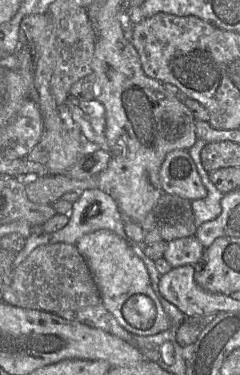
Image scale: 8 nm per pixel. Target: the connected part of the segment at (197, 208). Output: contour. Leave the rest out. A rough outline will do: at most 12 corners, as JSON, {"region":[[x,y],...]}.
{"region":[[202,165],[196,167],[207,190],[191,201],[195,225],[221,214],[224,194],[210,181]]}

